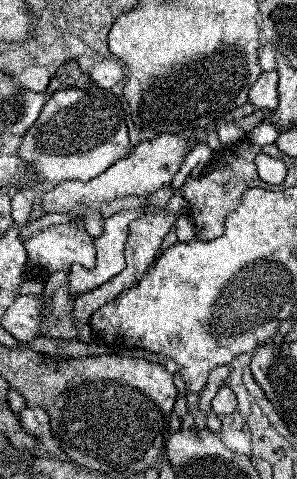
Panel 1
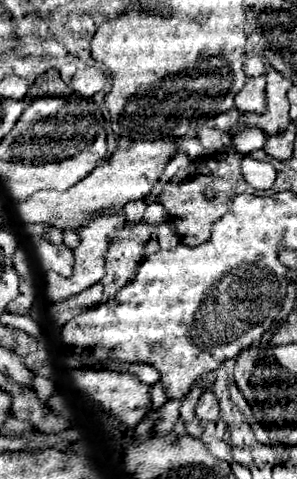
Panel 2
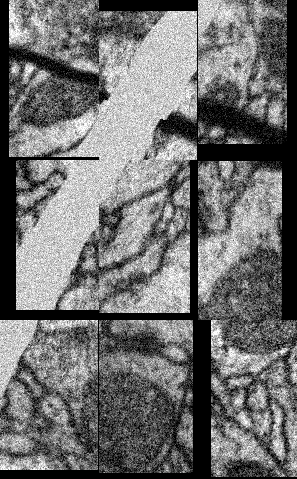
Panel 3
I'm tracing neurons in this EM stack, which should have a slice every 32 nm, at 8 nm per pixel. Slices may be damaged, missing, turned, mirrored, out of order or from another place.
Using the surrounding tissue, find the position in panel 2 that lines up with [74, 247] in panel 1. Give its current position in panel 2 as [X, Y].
[49, 256]

